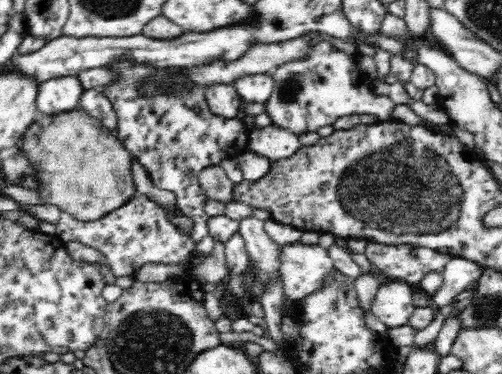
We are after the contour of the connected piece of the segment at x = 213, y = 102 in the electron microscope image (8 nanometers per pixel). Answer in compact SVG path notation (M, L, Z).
M210 83L203 88L209 108L226 119L236 118L241 97L230 83Z

